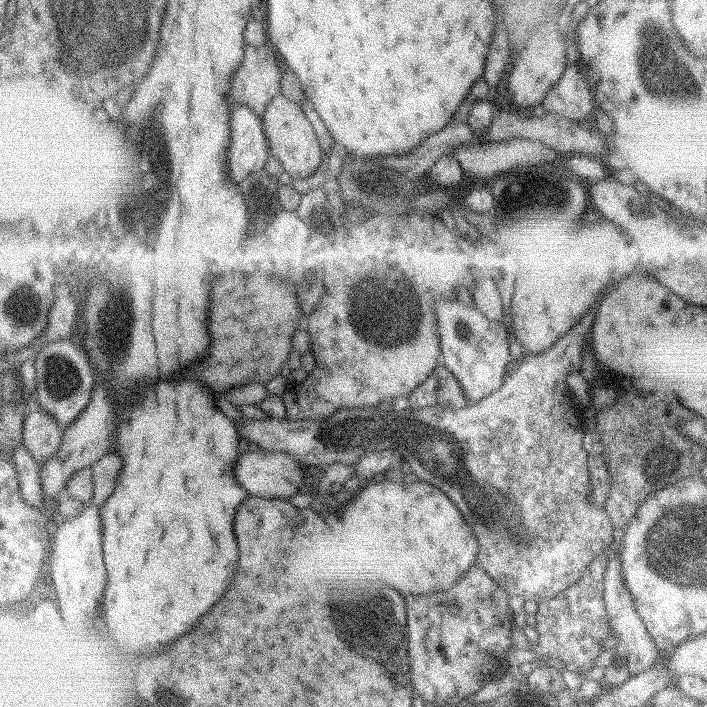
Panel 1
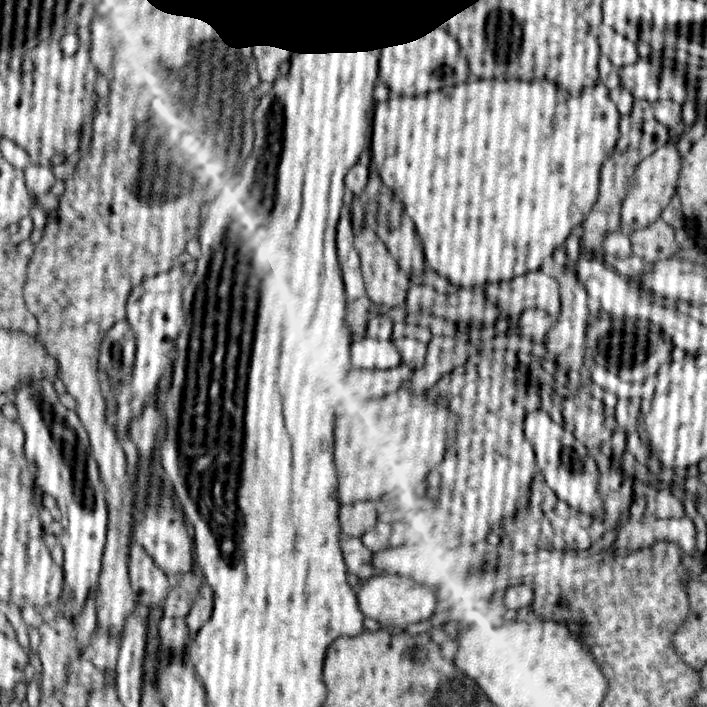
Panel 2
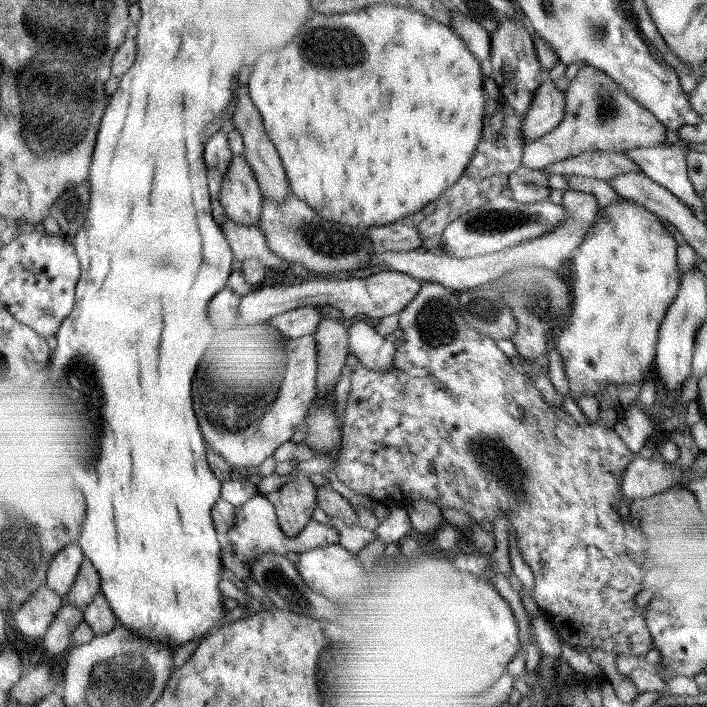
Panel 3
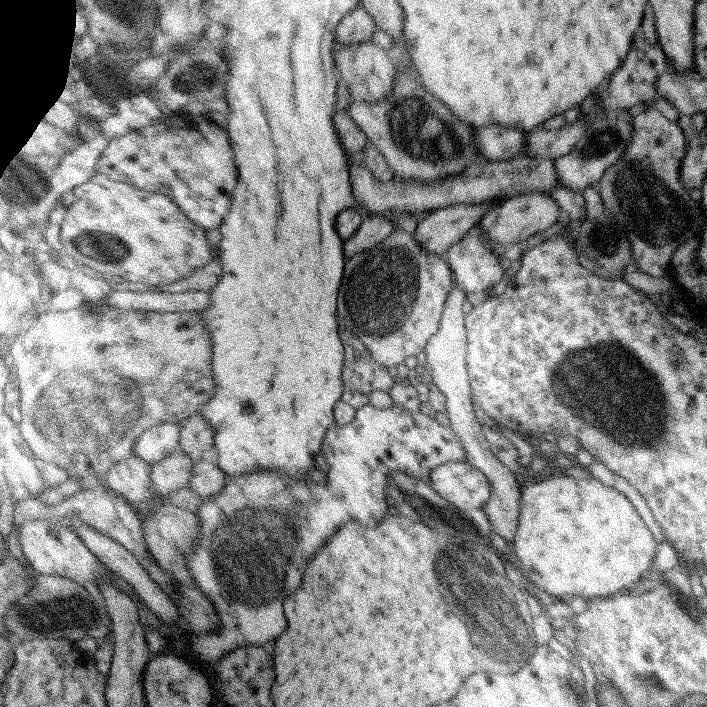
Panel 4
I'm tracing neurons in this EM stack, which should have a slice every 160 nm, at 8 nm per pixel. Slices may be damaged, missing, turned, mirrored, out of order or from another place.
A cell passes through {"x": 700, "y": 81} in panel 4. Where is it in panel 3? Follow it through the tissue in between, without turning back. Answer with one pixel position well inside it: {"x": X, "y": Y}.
{"x": 603, "y": 165}

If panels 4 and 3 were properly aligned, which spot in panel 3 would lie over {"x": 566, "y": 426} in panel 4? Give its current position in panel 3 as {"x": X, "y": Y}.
{"x": 453, "y": 501}

